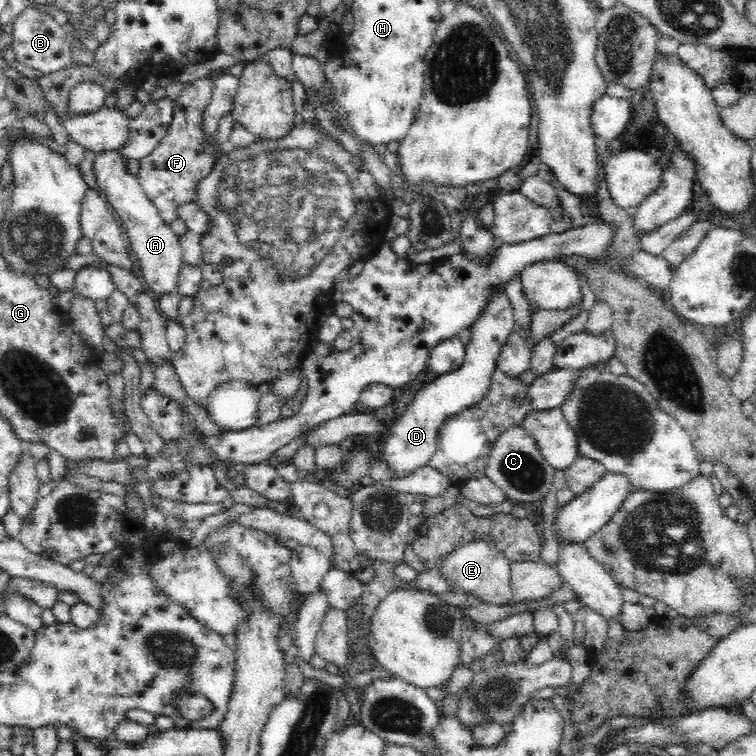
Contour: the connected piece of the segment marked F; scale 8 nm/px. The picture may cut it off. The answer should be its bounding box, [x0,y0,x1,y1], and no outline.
[135,69,228,224]

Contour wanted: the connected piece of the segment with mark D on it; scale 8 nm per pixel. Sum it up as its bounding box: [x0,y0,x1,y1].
[381,291,516,477]

